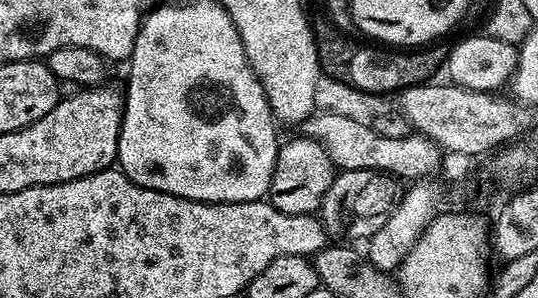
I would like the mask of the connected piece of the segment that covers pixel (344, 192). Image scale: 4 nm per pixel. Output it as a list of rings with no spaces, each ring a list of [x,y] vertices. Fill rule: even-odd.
[[[344,170],[334,175],[334,182],[322,197],[320,217],[327,235],[338,240],[369,240],[386,223],[400,197],[400,182],[393,174],[380,170]]]

